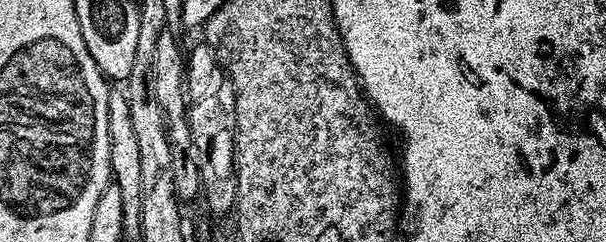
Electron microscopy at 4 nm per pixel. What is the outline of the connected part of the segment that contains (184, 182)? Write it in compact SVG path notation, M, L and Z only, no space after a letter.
M165 30L159 37L155 52L155 73L153 74L153 92L155 101L159 101L159 109L163 109L165 114L165 125L169 129L169 143L173 146L175 162L175 189L177 197L182 201L198 198L202 190L201 175L197 171L194 156L189 150L193 141L191 129L189 128L189 117L187 114L187 100L185 98L185 65L187 62L186 52L181 52L181 47L177 44L177 39L172 30Z

